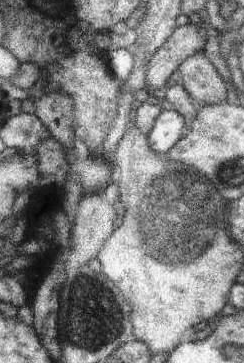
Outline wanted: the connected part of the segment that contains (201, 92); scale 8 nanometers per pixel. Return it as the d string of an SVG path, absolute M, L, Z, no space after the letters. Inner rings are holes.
M203 53L189 56L176 69L175 77L198 108L227 99L226 84Z

